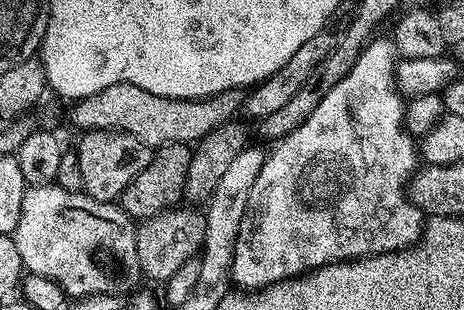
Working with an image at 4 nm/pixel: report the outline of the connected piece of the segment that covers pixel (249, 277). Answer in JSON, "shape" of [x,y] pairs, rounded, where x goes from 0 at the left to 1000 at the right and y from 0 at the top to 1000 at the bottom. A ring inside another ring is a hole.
{"shape":[[[804,126],[780,158],[772,194],[759,213],[759,226],[707,303],[698,303],[698,329],[664,368],[664,381],[629,432],[621,432],[610,452],[580,481],[569,535],[560,561],[552,561],[552,587],[543,587],[543,626],[534,626],[534,677],[526,690],[526,716],[517,716],[517,755],[509,768],[509,806],[500,839],[496,874],[502,913],[522,935],[554,935],[573,929],[606,903],[619,903],[631,890],[653,890],[657,877],[670,877],[677,865],[694,865],[703,852],[731,852],[735,839],[776,839],[782,826],[817,826],[830,813],[860,813],[864,800],[886,800],[909,761],[914,732],[914,690],[879,639],[879,597],[884,571],[897,552],[897,452],[881,439],[871,410],[871,323],[849,265],[849,210],[853,171],[849,145],[838,126]]]}

